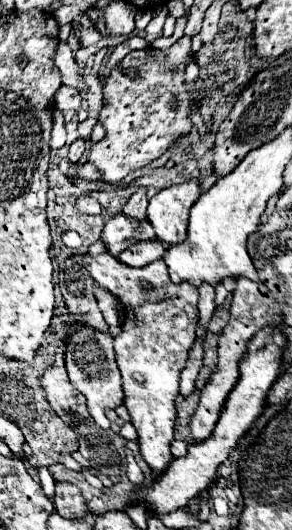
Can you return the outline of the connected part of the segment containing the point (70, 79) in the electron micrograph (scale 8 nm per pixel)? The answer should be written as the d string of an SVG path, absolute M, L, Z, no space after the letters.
M59 42L57 52L55 52L55 66L63 74L63 84L73 86L77 90L83 90L85 88L85 84L81 82L81 76L77 74L77 64L75 64L75 58L73 58L73 52L71 52L69 44Z

